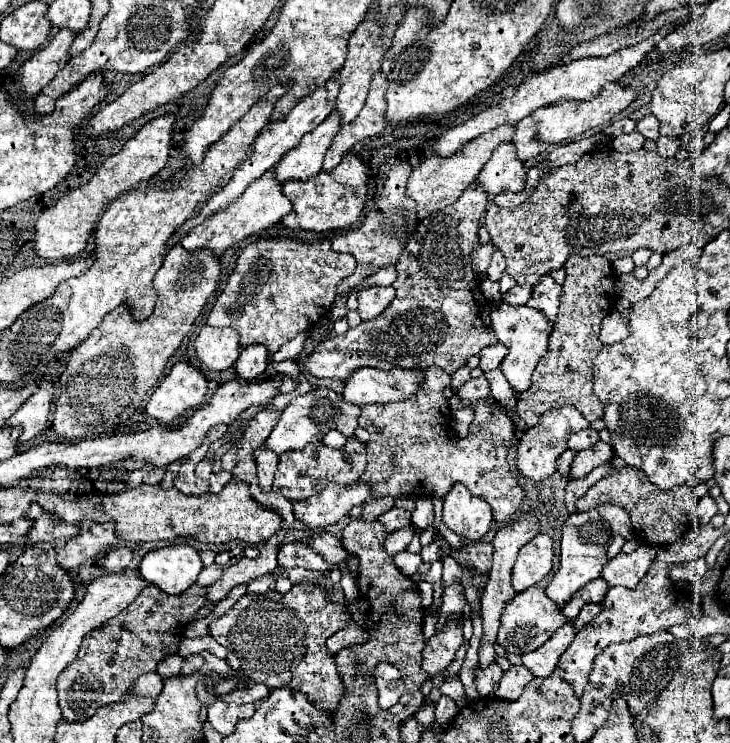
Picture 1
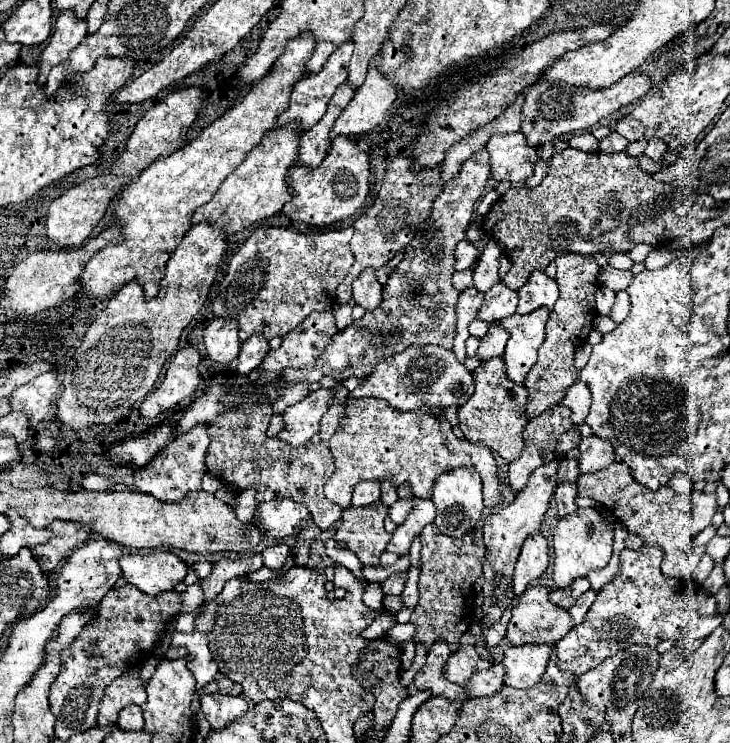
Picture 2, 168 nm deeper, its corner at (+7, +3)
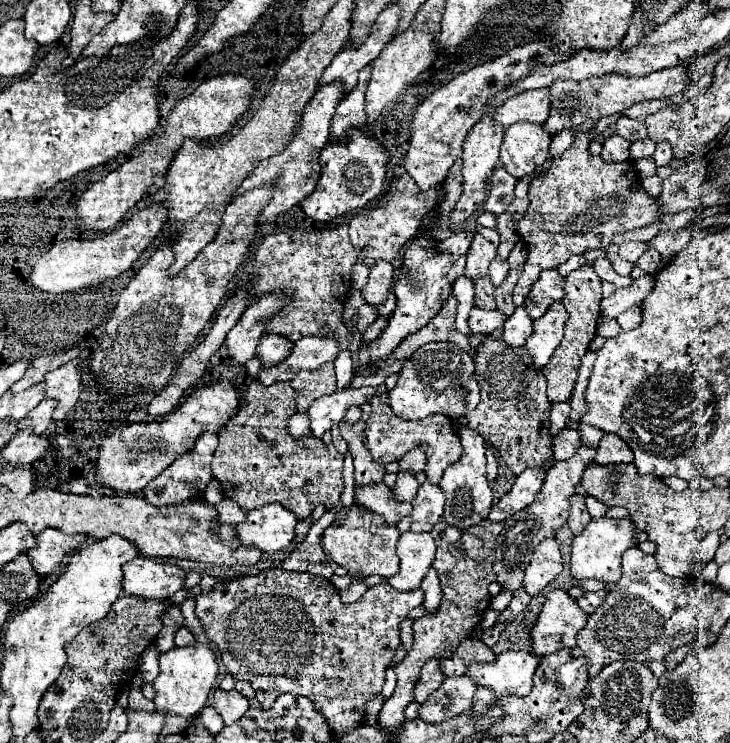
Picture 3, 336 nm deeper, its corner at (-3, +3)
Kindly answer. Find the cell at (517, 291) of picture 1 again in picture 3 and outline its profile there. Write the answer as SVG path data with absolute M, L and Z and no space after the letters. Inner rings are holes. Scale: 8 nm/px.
M472 307L472 313L470 313L470 319L468 319L468 327L472 333L482 333L482 335L488 335L492 333L494 329L500 329L504 325L506 317L504 313L500 313L498 309L496 311L486 311L486 309L478 309L478 307Z

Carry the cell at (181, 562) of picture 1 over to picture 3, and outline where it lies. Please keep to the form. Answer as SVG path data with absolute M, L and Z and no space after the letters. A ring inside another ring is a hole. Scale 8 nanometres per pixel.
M138 555L136 559L128 561L124 567L122 577L122 589L126 595L144 597L144 599L168 599L178 589L182 589L184 583L184 569L168 565L168 563L156 563L150 557Z

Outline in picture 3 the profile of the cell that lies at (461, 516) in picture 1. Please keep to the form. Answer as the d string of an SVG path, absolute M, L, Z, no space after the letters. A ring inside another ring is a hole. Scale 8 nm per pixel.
M462 429L460 431L460 441L464 447L464 453L460 457L460 461L456 461L454 465L450 465L440 481L440 487L446 495L446 505L444 505L444 521L448 521L450 525L458 527L458 529L468 529L480 521L484 521L490 513L490 507L494 503L492 497L492 489L486 481L486 445L484 439L472 431L472 429Z

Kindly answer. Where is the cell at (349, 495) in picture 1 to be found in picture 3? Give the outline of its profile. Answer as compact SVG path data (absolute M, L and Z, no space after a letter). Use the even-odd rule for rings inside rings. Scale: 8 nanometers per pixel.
M278 503L264 505L246 513L246 519L234 527L244 547L256 547L262 553L276 553L292 543L298 519Z

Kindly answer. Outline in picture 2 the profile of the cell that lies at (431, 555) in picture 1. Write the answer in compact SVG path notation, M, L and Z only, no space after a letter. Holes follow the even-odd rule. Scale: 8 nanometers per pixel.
M420 565L410 567L408 569L408 581L406 581L404 591L402 591L402 601L410 609L414 609L414 605L418 603L418 577L420 577Z

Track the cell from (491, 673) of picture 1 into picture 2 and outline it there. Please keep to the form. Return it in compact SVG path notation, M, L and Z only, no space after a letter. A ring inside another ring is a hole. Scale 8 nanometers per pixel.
M468 645L468 647L460 647L456 653L450 655L450 659L446 663L446 677L448 677L448 681L452 681L456 685L466 687L466 681L470 681L470 677L474 673L490 669L490 667L492 667L492 663L482 659L476 653L474 645Z

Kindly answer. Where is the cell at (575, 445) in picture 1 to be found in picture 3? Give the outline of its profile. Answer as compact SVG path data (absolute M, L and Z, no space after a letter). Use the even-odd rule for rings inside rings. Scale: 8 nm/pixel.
M562 429L562 431L556 433L556 437L552 439L554 459L556 459L556 461L570 459L580 445L582 445L582 439L580 439L578 431L574 431L574 429Z

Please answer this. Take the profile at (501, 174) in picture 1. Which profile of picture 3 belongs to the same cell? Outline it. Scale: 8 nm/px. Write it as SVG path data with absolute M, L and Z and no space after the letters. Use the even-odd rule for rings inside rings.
M510 125L500 147L500 161L510 175L520 179L544 163L550 143L552 135L546 133L544 125Z

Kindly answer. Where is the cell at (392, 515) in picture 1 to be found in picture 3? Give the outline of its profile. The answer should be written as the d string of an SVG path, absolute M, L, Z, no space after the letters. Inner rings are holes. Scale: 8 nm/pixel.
M424 483L418 489L418 495L412 501L412 531L414 533L428 533L438 523L444 511L444 493L438 485Z

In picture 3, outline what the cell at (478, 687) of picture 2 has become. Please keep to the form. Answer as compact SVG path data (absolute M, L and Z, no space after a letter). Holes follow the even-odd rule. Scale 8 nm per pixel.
M466 675L462 677L446 677L442 687L432 693L420 705L420 719L422 721L444 721L448 717L456 717L472 707L476 685Z

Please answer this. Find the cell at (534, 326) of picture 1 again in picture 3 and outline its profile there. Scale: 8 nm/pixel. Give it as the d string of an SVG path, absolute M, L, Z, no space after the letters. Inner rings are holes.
M558 301L558 303L552 303L546 315L534 321L534 333L526 341L526 349L534 357L536 369L542 369L550 361L554 349L560 345L564 337L566 319L568 319L568 311Z

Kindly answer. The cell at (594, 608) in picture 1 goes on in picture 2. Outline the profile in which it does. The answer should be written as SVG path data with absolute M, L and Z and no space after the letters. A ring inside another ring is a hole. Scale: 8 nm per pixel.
M586 591L570 609L568 609L568 613L572 615L572 619L574 619L574 623L578 625L578 623L582 623L584 621L584 617L586 617L586 613L588 613L588 609L590 609L590 605L594 603L594 597L596 597L596 591Z

